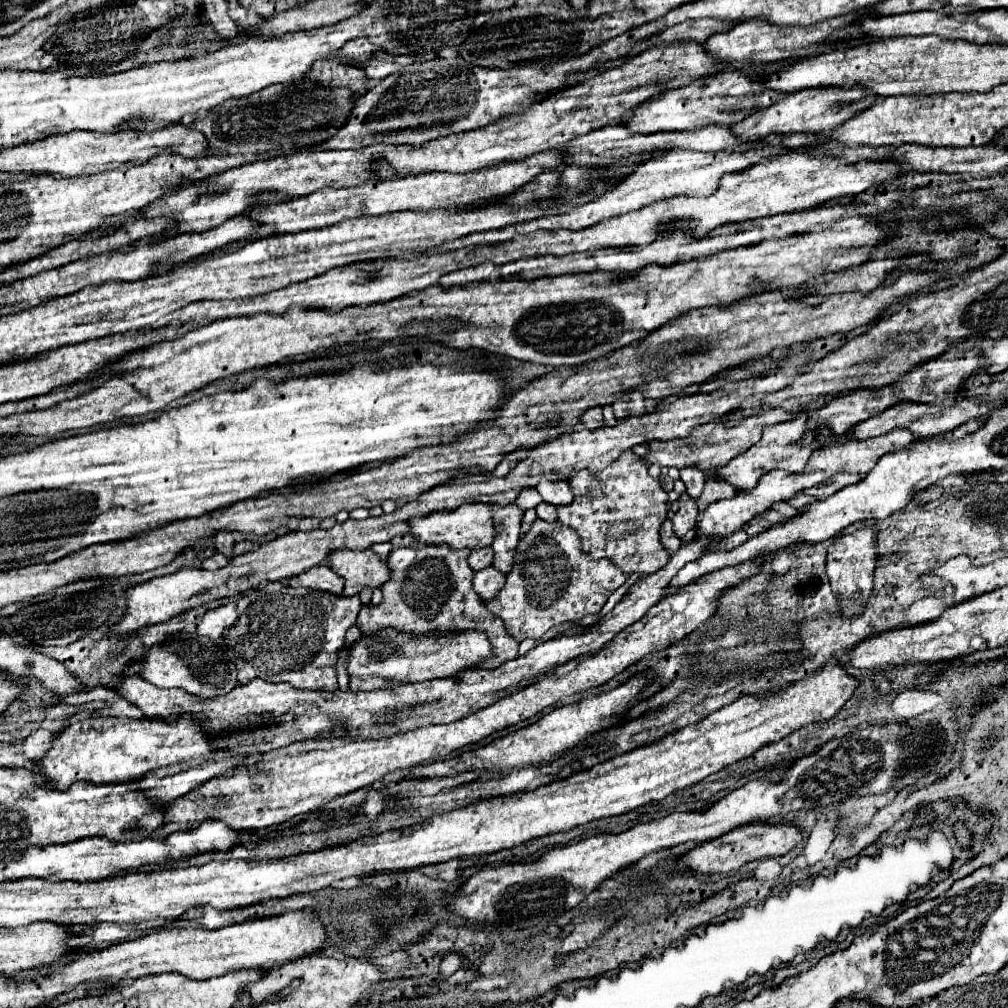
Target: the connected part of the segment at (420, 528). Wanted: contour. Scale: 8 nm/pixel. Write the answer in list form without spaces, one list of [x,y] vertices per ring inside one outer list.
[[[469,503],[461,505],[461,509],[453,509],[453,513],[429,513],[429,517],[415,517],[409,521],[411,535],[419,543],[445,543],[453,549],[475,549],[483,545],[491,545],[495,537],[495,527],[491,519],[491,509],[485,503]]]

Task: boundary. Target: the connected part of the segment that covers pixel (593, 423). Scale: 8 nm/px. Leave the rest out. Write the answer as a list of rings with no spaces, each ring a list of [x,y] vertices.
[[[597,405],[595,409],[585,409],[585,415],[581,415],[581,421],[583,421],[583,425],[587,427],[587,429],[599,429],[599,427],[603,427],[605,423],[603,423],[603,413],[601,413],[601,407]]]

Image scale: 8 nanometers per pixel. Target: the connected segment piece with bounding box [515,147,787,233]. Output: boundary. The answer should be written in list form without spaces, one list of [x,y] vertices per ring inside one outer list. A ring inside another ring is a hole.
[[[761,147],[761,149],[749,149],[745,153],[695,153],[695,151],[669,151],[661,157],[643,161],[641,165],[635,167],[635,171],[631,175],[627,175],[617,189],[611,189],[609,193],[597,197],[595,201],[577,207],[569,213],[555,213],[555,215],[545,215],[517,227],[517,233],[533,233],[537,229],[585,229],[591,227],[603,219],[615,217],[615,215],[623,215],[635,209],[641,209],[653,201],[659,199],[669,199],[675,195],[691,195],[691,197],[707,197],[717,189],[717,183],[721,179],[723,173],[733,173],[733,171],[743,171],[751,165],[755,165],[761,157],[773,157],[779,153],[787,153],[787,149],[783,147]]]

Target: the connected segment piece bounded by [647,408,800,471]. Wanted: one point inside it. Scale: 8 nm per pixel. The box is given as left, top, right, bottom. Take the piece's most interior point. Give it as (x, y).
(711, 445)

